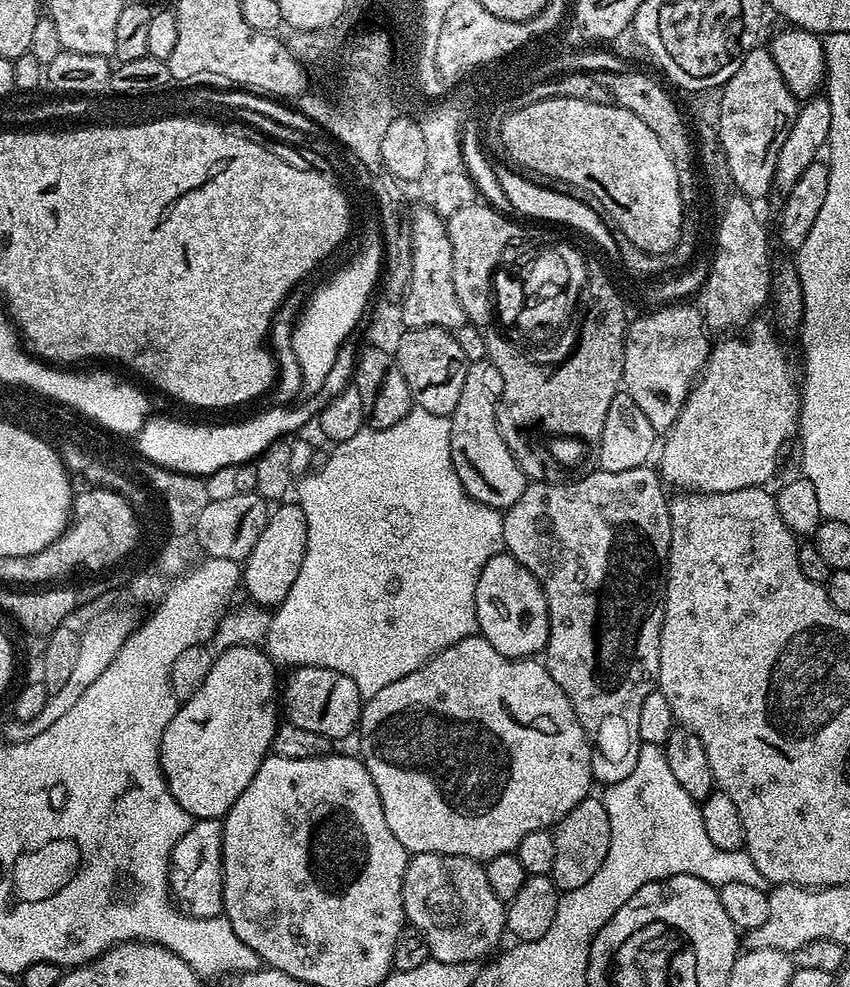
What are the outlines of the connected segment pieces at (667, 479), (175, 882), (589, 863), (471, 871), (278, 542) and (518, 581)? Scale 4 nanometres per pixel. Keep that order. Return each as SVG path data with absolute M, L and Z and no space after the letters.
M753 319L743 329L744 336L732 336L709 351L703 372L688 392L686 402L663 437L658 452L658 471L665 485L672 487L673 484L676 490L689 492L733 492L767 485L780 464L784 447L791 442L792 435L793 440L797 435L802 399L802 380L797 365L795 368L791 358L784 353L776 337L777 329L758 319Z
M221 819L193 821L190 830L172 848L169 864L169 891L174 902L185 915L192 917L216 917L224 909L224 874L221 870Z
M590 794L555 825L554 866L550 873L552 881L561 893L586 886L586 882L598 874L598 866L606 862L606 850L610 850L610 818L606 814L603 799L599 795Z
M417 852L409 859L402 882L402 902L407 923L422 930L432 951L431 959L446 963L480 962L506 932L506 904L490 890L484 864L465 856L447 856L437 852Z
M281 503L277 507L281 508L269 515L258 542L242 564L242 588L248 591L247 599L268 610L275 609L284 601L286 594L290 594L290 586L294 586L294 578L298 578L298 570L302 570L302 558L306 558L306 514L299 503L288 503Z
M511 554L490 558L482 566L476 587L476 627L503 656L532 658L548 645L548 607L542 586Z

